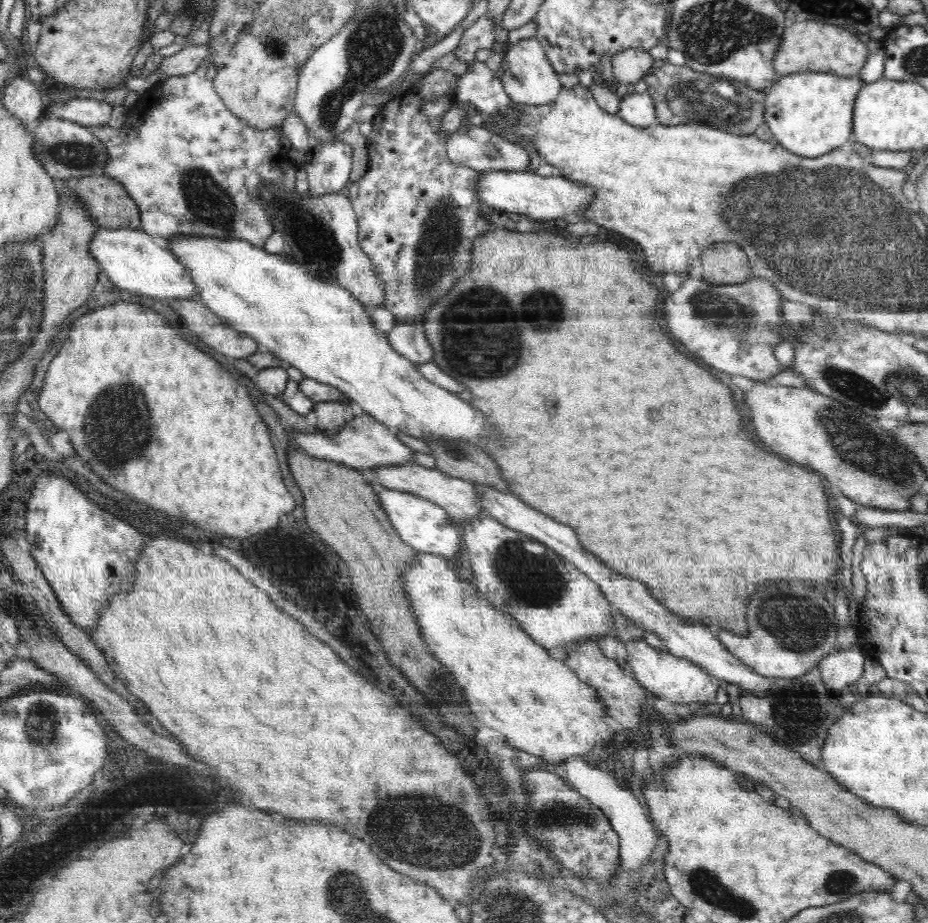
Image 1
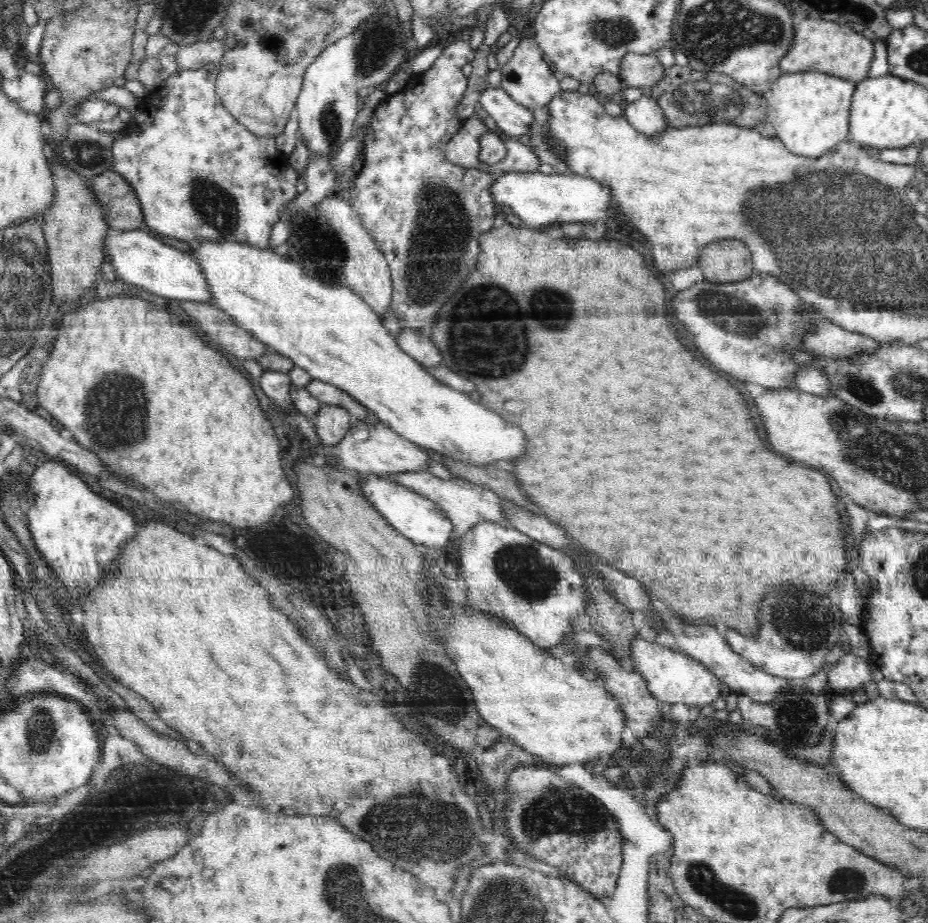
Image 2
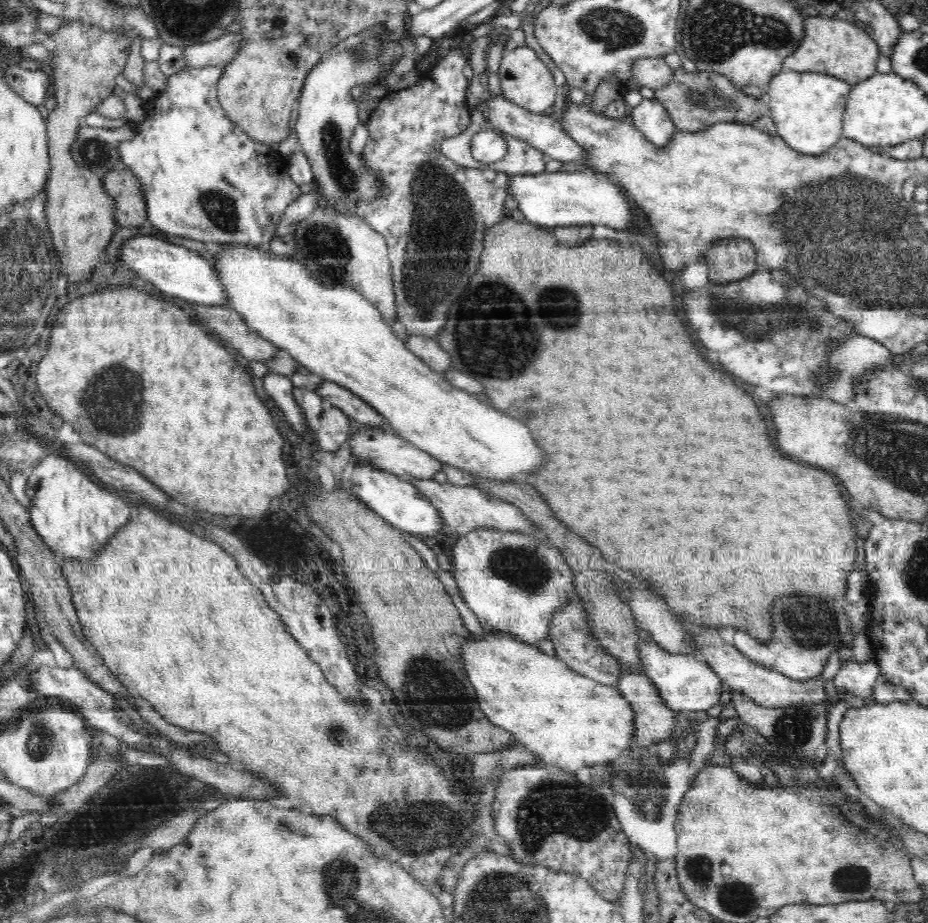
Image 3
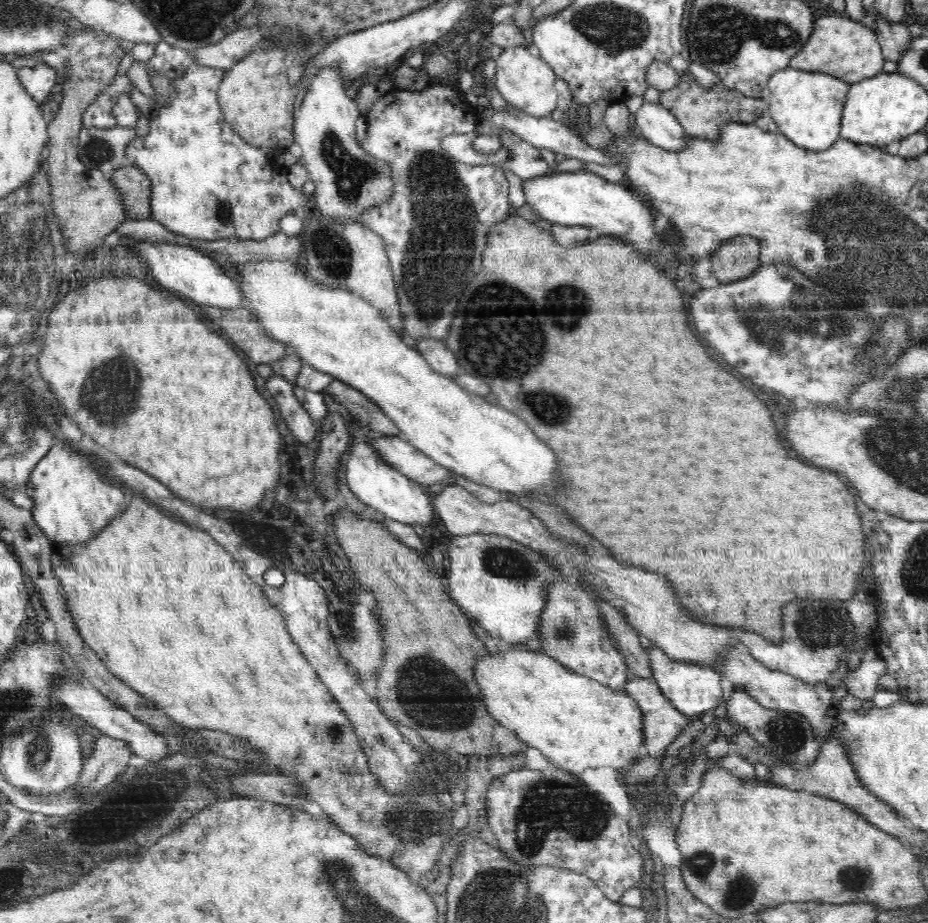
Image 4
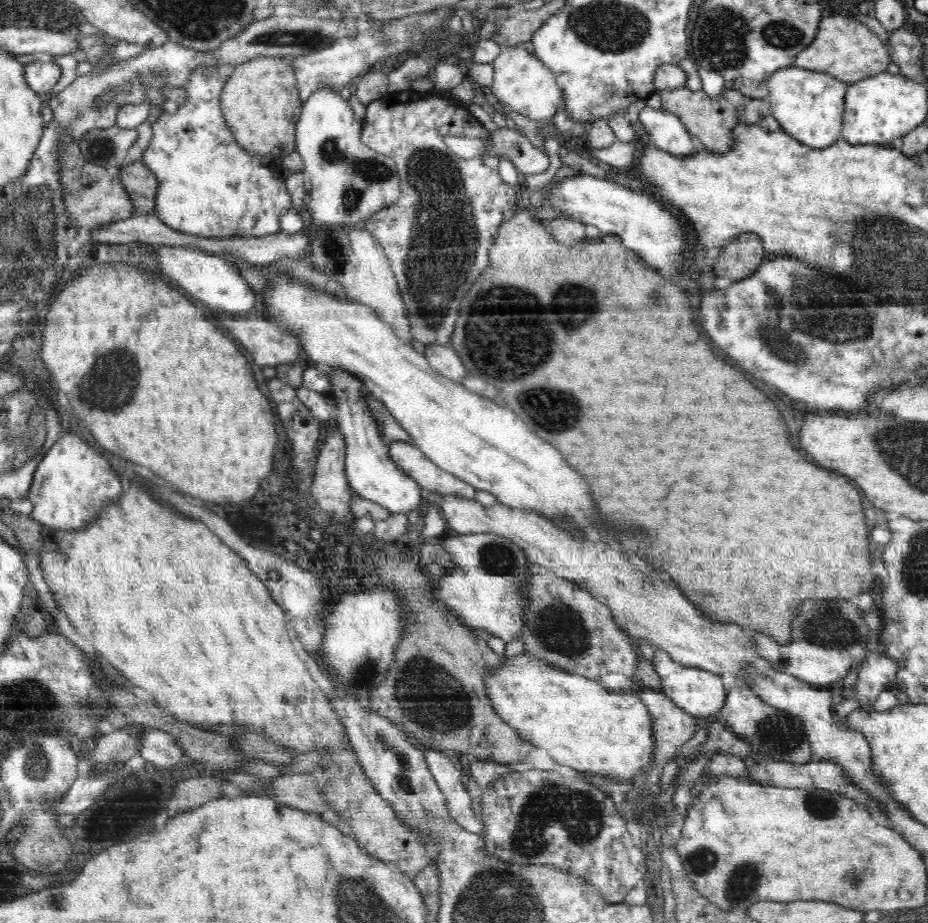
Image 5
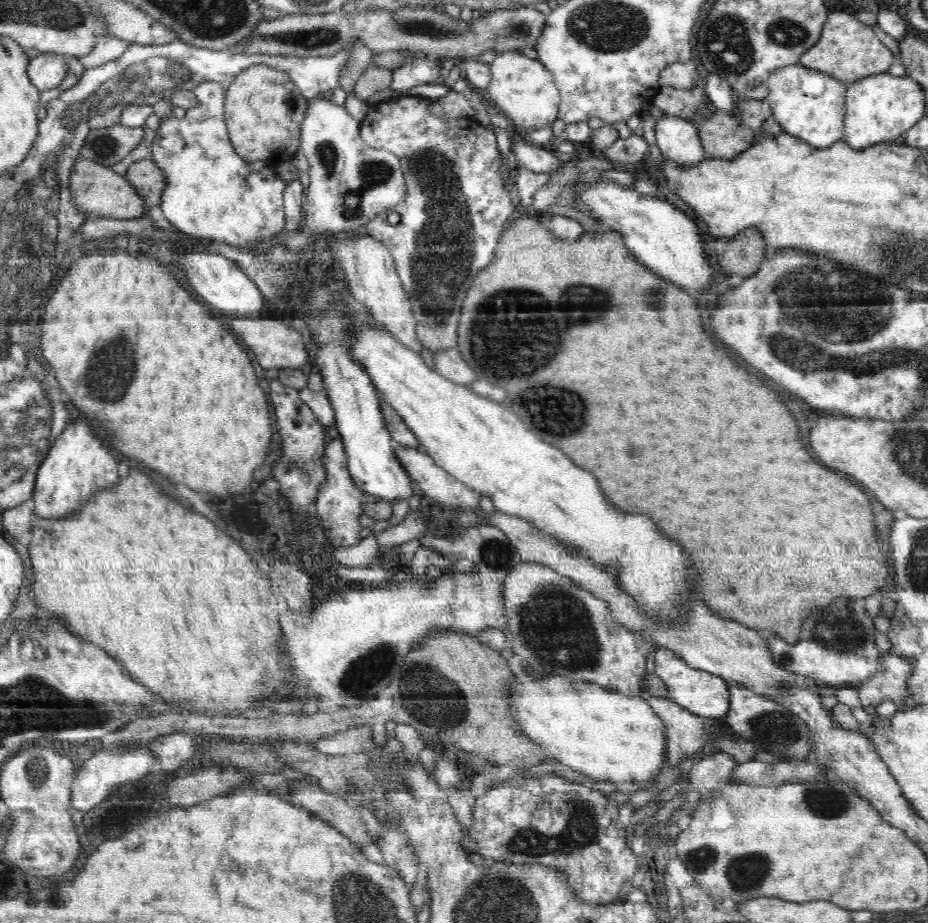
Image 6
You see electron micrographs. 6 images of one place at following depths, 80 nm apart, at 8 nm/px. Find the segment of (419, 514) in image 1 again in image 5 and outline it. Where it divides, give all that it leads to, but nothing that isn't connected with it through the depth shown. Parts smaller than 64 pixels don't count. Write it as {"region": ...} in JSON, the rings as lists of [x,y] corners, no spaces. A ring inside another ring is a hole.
{"region":[[[343,370],[332,372],[332,390],[338,400],[337,426],[346,439],[345,473],[349,485],[359,496],[380,504],[390,514],[408,514],[422,508],[422,488],[398,468],[389,455],[389,441],[381,435],[369,408],[368,392],[364,396],[362,382]]]}

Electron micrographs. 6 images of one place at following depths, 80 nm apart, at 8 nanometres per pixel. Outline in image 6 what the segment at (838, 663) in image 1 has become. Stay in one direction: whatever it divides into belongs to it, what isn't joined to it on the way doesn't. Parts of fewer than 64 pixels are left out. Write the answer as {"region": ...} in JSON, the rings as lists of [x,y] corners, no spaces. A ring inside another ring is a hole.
{"region":[[[886,653],[884,657],[886,670],[876,674],[866,683],[857,688],[857,693],[862,706],[876,706],[884,699],[892,699],[898,710],[904,710],[904,700],[907,693],[908,675],[911,673],[911,663],[901,656]]]}

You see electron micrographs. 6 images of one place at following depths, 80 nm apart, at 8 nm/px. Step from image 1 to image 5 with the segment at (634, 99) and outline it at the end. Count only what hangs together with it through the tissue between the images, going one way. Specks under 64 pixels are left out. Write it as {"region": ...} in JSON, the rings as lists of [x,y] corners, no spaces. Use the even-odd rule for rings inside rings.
{"region":[[[643,105],[639,112],[639,121],[644,132],[646,131],[642,140],[654,147],[678,157],[698,151],[699,144],[692,144],[692,136],[675,114]]]}

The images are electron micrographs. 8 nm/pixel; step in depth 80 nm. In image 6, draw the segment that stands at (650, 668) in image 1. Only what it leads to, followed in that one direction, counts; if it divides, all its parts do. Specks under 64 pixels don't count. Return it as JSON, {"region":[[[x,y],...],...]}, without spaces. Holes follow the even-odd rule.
{"region":[[[658,647],[654,657],[655,673],[668,689],[669,698],[676,704],[698,716],[711,718],[725,716],[731,702],[728,681],[725,678],[705,670],[692,668],[680,653],[670,648]]]}

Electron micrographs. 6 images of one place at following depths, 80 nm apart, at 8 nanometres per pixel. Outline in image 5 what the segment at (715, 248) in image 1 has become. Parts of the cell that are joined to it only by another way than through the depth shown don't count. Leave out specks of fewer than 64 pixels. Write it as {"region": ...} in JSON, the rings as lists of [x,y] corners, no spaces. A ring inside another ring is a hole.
{"region":[[[753,232],[735,235],[730,244],[721,247],[716,264],[715,276],[728,276],[732,280],[746,278],[764,261],[763,240]]]}

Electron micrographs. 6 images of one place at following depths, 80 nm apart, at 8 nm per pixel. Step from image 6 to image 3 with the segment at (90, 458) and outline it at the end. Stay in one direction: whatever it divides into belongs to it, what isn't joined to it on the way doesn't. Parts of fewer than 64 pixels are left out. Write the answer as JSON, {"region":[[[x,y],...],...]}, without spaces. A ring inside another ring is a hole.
{"region":[[[56,454],[43,457],[31,472],[25,486],[31,503],[31,525],[59,562],[90,561],[107,544],[110,536],[130,520],[130,508],[120,496],[98,488],[84,476],[74,460]]]}

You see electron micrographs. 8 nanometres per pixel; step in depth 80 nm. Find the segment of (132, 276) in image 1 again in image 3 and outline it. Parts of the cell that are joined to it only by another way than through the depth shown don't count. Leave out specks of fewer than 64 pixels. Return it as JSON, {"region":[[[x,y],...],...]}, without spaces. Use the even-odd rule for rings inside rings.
{"region":[[[143,234],[124,240],[119,250],[119,260],[128,270],[149,282],[164,296],[178,296],[196,304],[227,306],[225,292],[213,263],[206,261],[196,251],[168,244],[150,234]]]}

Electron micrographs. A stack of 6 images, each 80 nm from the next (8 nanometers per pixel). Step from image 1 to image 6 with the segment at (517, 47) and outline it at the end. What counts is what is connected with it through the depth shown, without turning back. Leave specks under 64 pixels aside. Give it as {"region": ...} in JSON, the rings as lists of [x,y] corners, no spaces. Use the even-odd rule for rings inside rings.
{"region":[[[501,52],[490,64],[491,84],[487,87],[492,103],[500,107],[516,124],[518,132],[540,130],[553,124],[559,115],[561,97],[553,75],[539,60],[522,55],[522,52]]]}

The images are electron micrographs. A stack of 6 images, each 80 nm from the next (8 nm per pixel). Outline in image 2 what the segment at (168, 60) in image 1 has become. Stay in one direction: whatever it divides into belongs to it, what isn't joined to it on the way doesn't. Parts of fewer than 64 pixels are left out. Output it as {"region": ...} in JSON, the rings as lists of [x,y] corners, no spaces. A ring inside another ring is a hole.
{"region":[[[208,40],[181,47],[175,56],[178,70],[199,70],[206,64],[220,63],[228,52],[228,40]]]}

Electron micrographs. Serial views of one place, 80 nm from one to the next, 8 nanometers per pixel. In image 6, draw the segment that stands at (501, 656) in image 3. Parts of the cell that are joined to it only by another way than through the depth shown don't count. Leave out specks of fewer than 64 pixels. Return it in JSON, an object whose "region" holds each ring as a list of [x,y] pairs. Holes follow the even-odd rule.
{"region":[[[525,672],[516,675],[513,685],[510,711],[514,719],[522,725],[524,734],[541,745],[546,754],[561,764],[573,770],[588,775],[598,781],[607,780],[621,785],[624,782],[634,782],[641,786],[646,782],[653,782],[665,763],[664,753],[668,752],[668,733],[665,721],[654,712],[647,703],[646,696],[624,696],[620,693],[596,687],[594,683],[574,684],[566,678],[550,680],[550,684],[540,684]]]}

